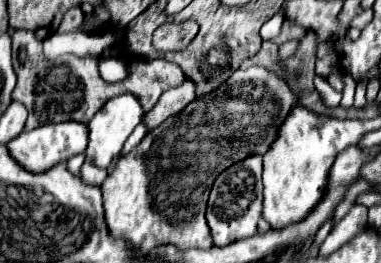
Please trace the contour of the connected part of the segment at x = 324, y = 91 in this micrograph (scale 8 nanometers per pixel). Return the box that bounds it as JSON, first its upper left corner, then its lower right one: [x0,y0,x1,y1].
[315,76,341,106]

